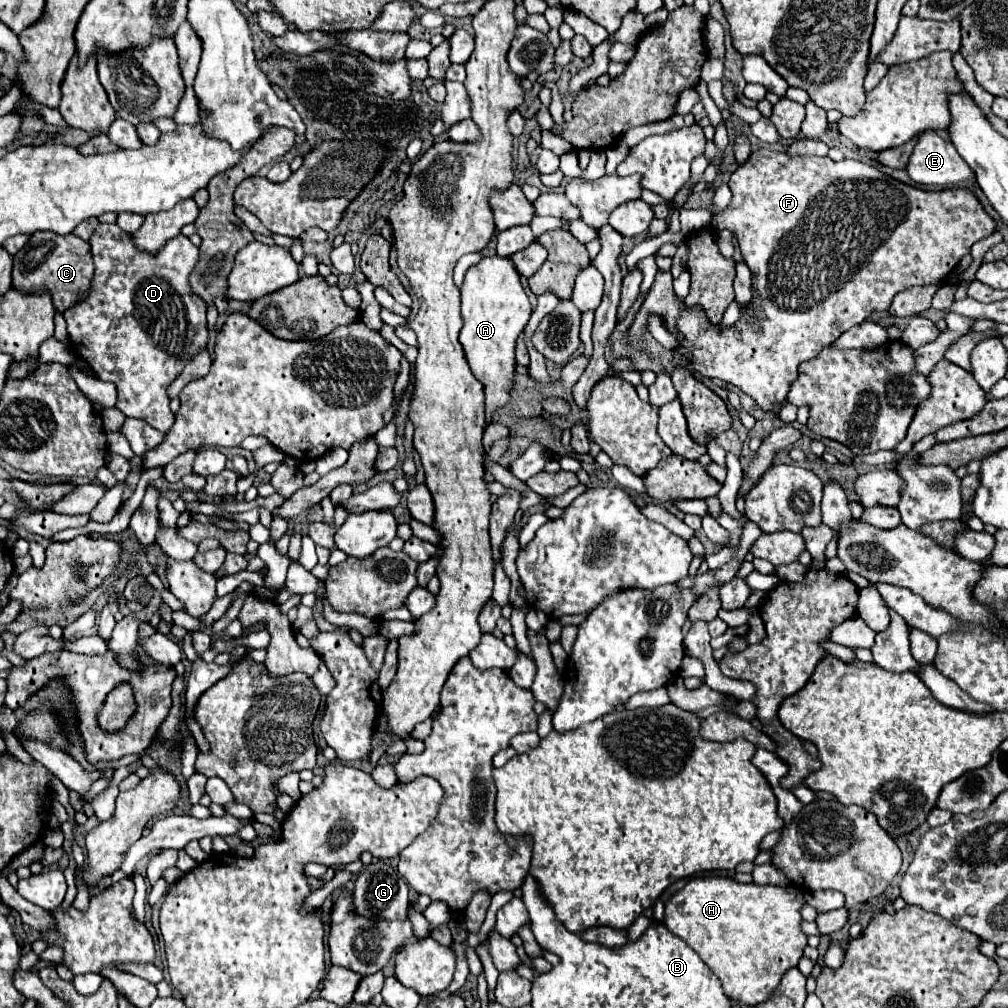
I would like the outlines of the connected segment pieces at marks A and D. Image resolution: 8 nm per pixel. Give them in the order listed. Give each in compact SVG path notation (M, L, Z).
M486 256L476 266L468 268L460 294L464 318L464 326L460 330L460 344L464 348L472 372L484 384L486 418L490 420L490 414L508 402L508 392L514 384L512 378L516 364L516 338L526 328L528 318L532 314L532 306L522 288L520 272L516 270L516 266L512 266L510 256Z
M100 224L90 238L94 256L94 278L90 294L84 302L64 312L72 348L88 362L100 380L110 380L118 388L116 406L124 416L142 418L152 428L168 432L174 426L174 414L170 410L168 386L180 374L184 364L206 346L206 304L200 296L188 290L188 274L198 262L198 248L182 234L168 240L156 254L144 254L132 242L132 234L118 228L118 224Z

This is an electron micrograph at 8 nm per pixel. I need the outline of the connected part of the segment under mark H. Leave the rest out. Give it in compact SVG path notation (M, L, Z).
M706 876L690 880L666 902L662 924L674 936L682 938L706 962L706 966L720 978L724 994L730 1000L740 1002L742 1006L754 1006L758 1002L764 1002L780 984L782 974L794 968L802 958L802 950L806 946L806 934L800 928L802 904L804 898L796 888L784 890L778 886L758 886L754 882L740 884L732 878Z

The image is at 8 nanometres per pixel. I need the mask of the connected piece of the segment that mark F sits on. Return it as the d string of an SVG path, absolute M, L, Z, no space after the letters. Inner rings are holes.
M760 148L756 152L750 154L748 162L744 166L738 166L730 180L728 180L728 186L732 188L732 202L730 206L712 218L710 226L714 230L730 230L732 236L738 240L738 246L742 250L742 258L744 262L750 266L752 270L752 290L754 290L754 300L744 308L740 320L728 328L722 328L720 324L712 324L708 322L708 316L704 314L704 308L702 306L686 306L682 302L682 298L676 296L674 292L674 286L672 286L672 274L671 271L658 270L656 274L656 280L650 288L650 292L646 294L646 300L642 302L632 326L630 326L630 332L628 332L628 338L626 338L626 344L632 346L632 348L640 348L642 350L642 342L640 338L644 336L644 332L648 332L648 318L650 314L656 314L664 324L666 324L666 330L678 340L678 348L686 348L692 358L692 366L696 372L700 372L702 376L706 378L718 378L718 380L724 380L728 384L734 384L738 386L742 392L746 392L748 396L754 398L754 402L770 412L772 410L772 404L776 402L784 402L786 400L786 394L790 390L790 384L796 380L796 374L798 374L798 366L804 362L804 360L812 360L816 358L816 354L820 354L820 350L824 350L824 346L830 346L842 332L846 332L848 328L868 320L868 316L874 312L874 310L888 310L890 304L892 304L892 298L906 290L906 288L912 288L912 286L924 286L924 284L940 284L960 262L962 256L966 256L972 248L974 242L990 236L994 232L994 220L984 212L982 204L976 200L976 196L964 188L952 188L952 190L940 190L940 192L926 192L926 190L920 190L920 188L914 188L914 186L906 186L898 180L894 180L892 176L886 176L882 174L880 170L876 170L874 166L870 164L862 164L858 160L842 160L842 162L832 162L830 158L818 158L818 156L794 156L790 158L788 154L784 152L776 152L776 150L766 150L766 148Z

